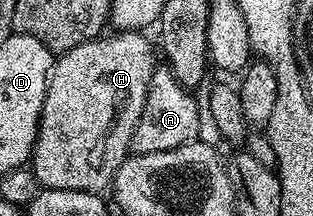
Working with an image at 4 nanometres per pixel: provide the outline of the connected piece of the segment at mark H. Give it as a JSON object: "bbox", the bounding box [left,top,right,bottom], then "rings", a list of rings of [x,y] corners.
{"bbox":[29,30,157,193],"rings":[[[116,30],[115,35],[110,33],[104,34],[97,39],[90,39],[81,45],[77,45],[73,49],[62,52],[54,60],[51,75],[47,78],[47,92],[45,93],[45,105],[41,109],[41,117],[39,118],[39,128],[37,129],[37,137],[35,138],[35,147],[31,151],[29,160],[29,169],[37,177],[40,188],[43,189],[77,189],[78,191],[94,191],[103,193],[114,184],[115,174],[131,151],[131,138],[137,129],[137,125],[141,121],[141,113],[145,109],[145,101],[147,100],[147,89],[151,85],[151,78],[157,66],[157,51],[151,43],[146,39],[142,30],[137,31],[121,31]]]}

